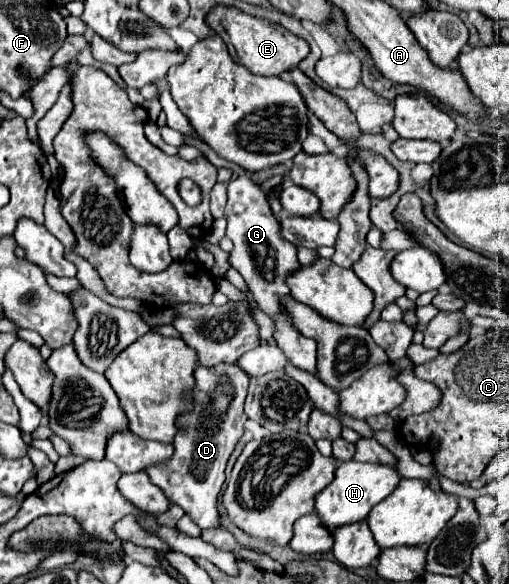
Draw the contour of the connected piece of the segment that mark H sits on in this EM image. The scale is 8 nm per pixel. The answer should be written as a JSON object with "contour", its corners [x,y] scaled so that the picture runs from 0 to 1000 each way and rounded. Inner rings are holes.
{"contour":[[[668,789],[660,796],[660,810],[656,810],[656,824],[633,837],[621,854],[617,854],[617,868],[621,878],[629,885],[629,892],[656,909],[660,902],[672,899],[688,899],[699,892],[711,892],[723,885],[727,872],[747,861],[750,854],[758,854],[782,830],[786,813],[778,810],[778,803],[766,803],[758,796],[739,796],[739,793],[703,793],[703,789]]]}

